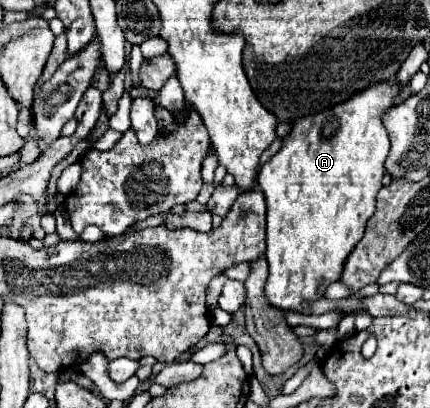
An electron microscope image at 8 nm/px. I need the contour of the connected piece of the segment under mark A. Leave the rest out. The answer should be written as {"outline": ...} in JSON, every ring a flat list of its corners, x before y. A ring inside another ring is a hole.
{"outline":[[395,81,373,83,373,87,365,87,365,91,351,95,347,101,327,111,293,121,291,131,279,139,279,151,259,169,257,185,267,199,269,279,265,295,273,307,279,307,281,311,309,313,307,305,321,299,323,289,341,277,343,263,353,245,361,241,365,223,375,209,375,197,383,187,385,159,389,157,391,143,381,119,387,109,399,105,397,99,403,89,405,87]]}

